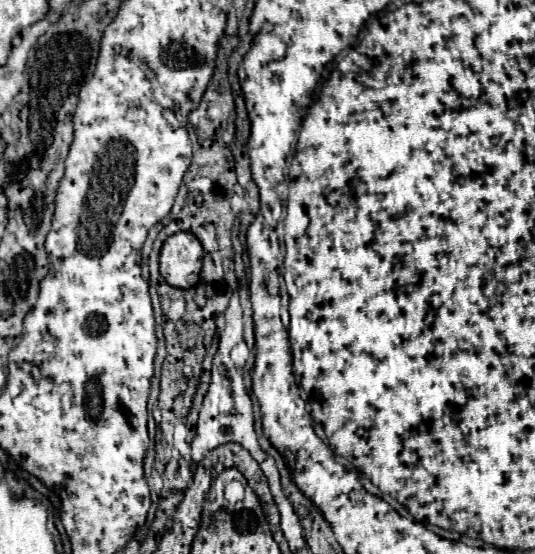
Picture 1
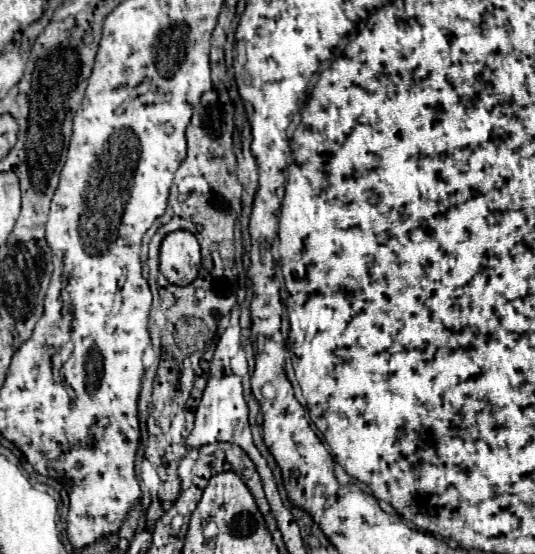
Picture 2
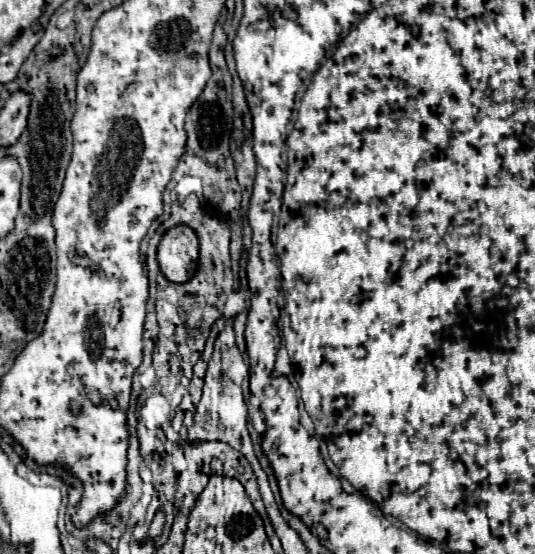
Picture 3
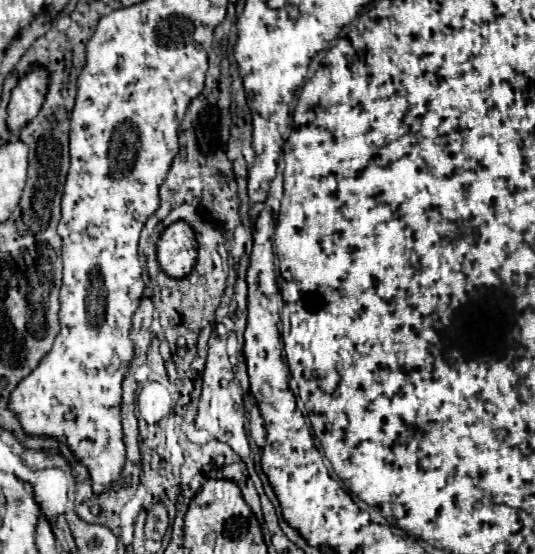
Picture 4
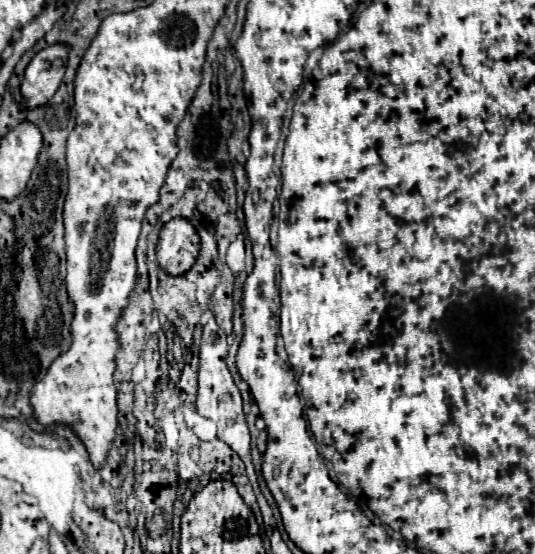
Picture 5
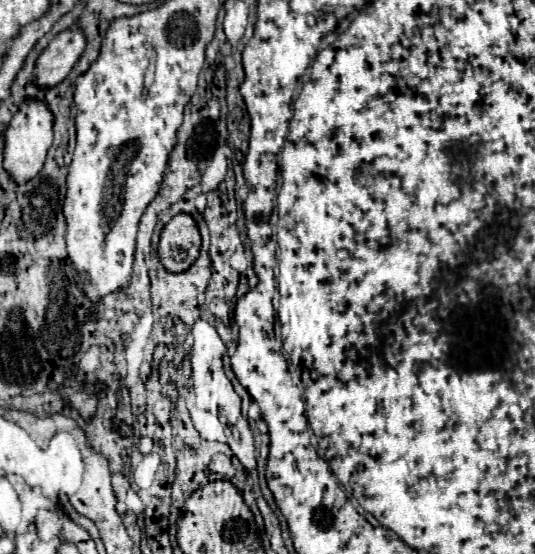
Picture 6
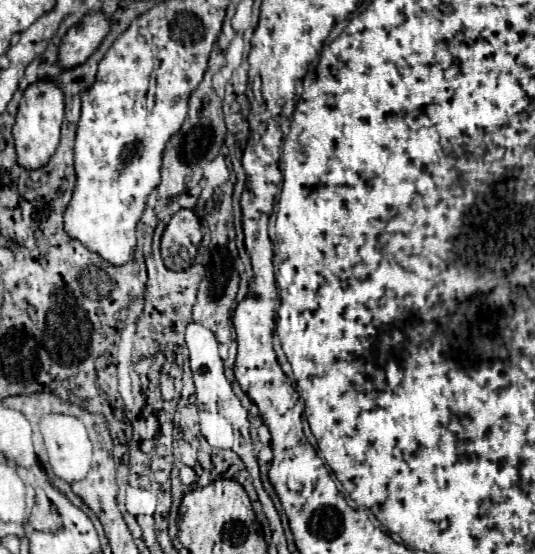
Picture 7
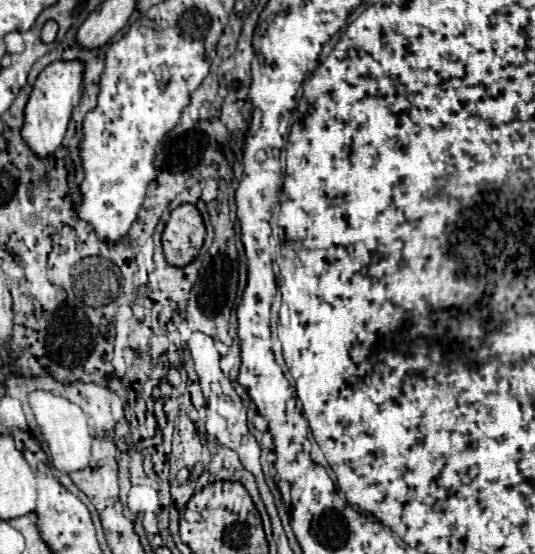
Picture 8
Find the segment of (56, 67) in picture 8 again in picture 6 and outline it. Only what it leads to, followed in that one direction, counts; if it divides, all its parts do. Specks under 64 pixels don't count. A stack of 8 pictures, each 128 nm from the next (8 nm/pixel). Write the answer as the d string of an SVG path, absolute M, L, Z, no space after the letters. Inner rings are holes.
M26 100L20 110L14 114L6 134L4 134L4 170L10 174L16 184L24 184L32 180L44 166L46 152L52 146L52 114L44 102L38 100Z

